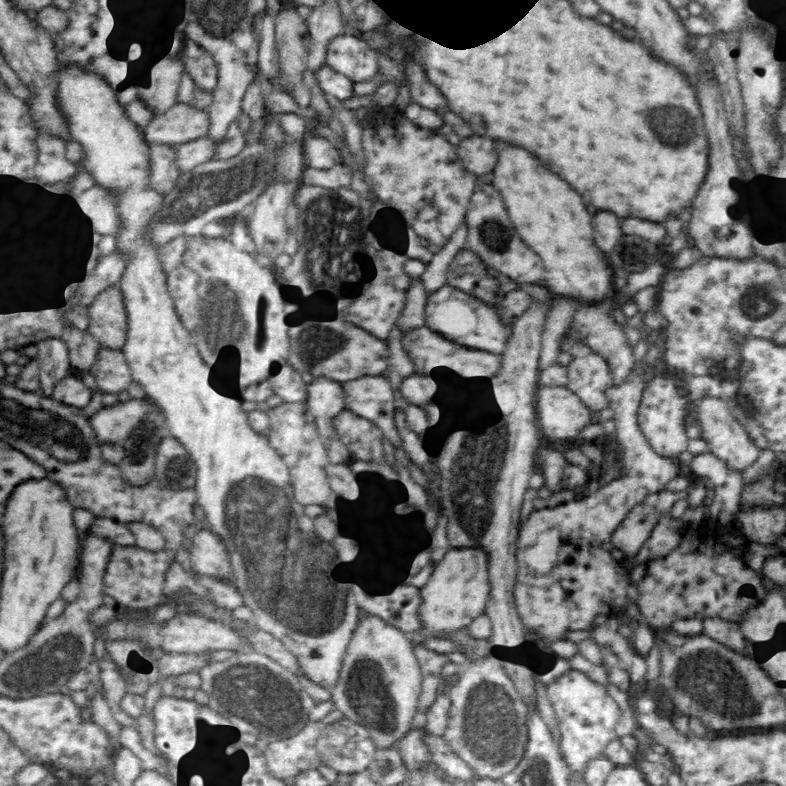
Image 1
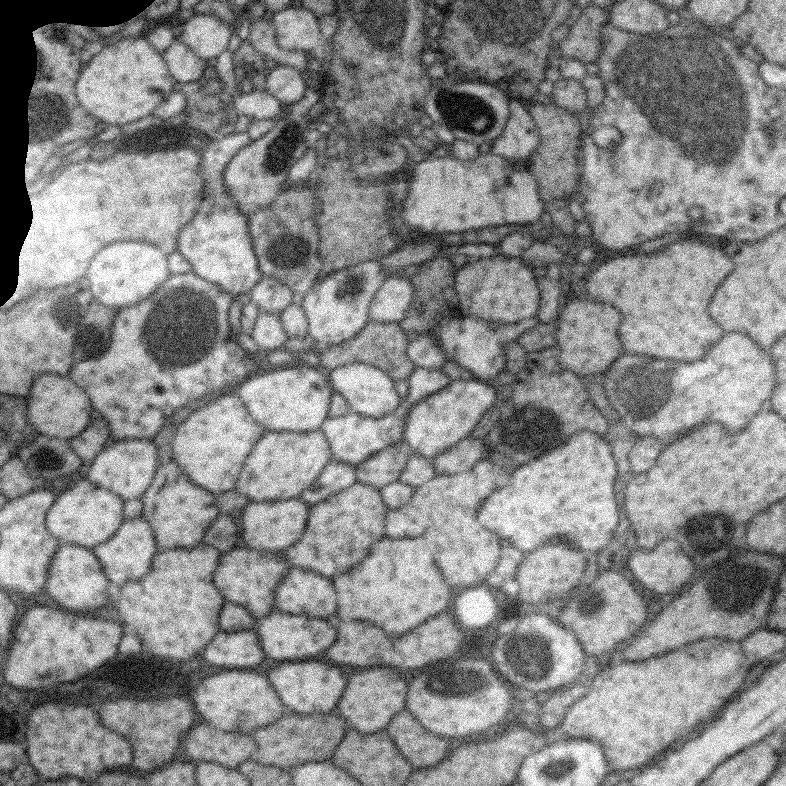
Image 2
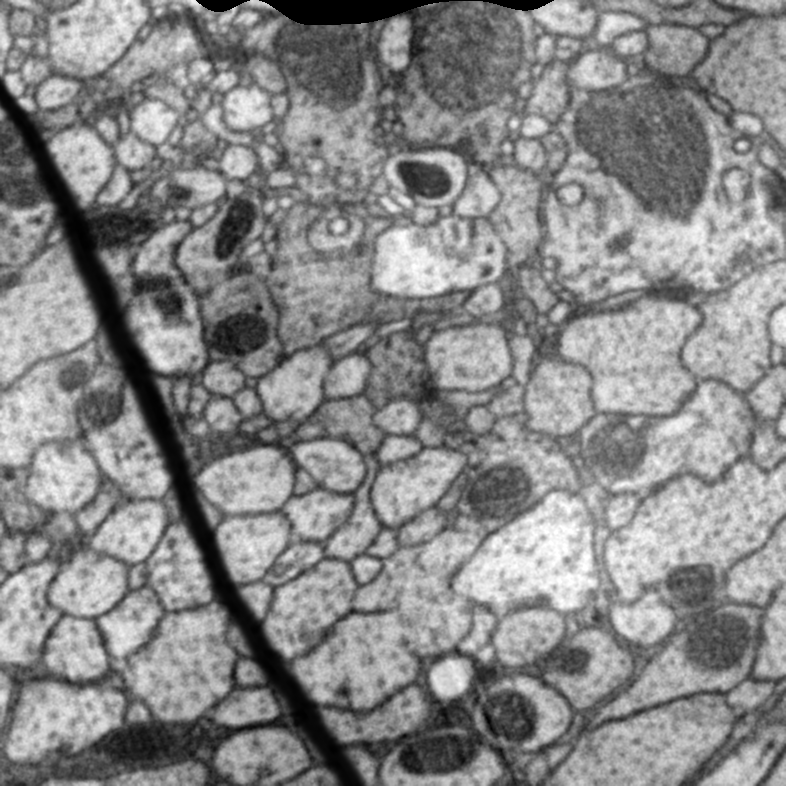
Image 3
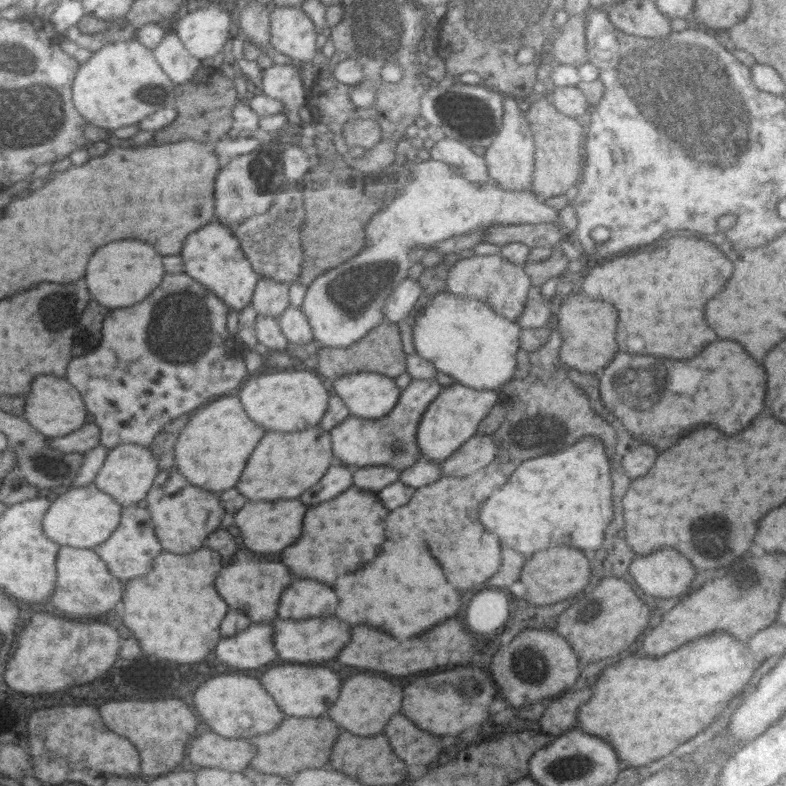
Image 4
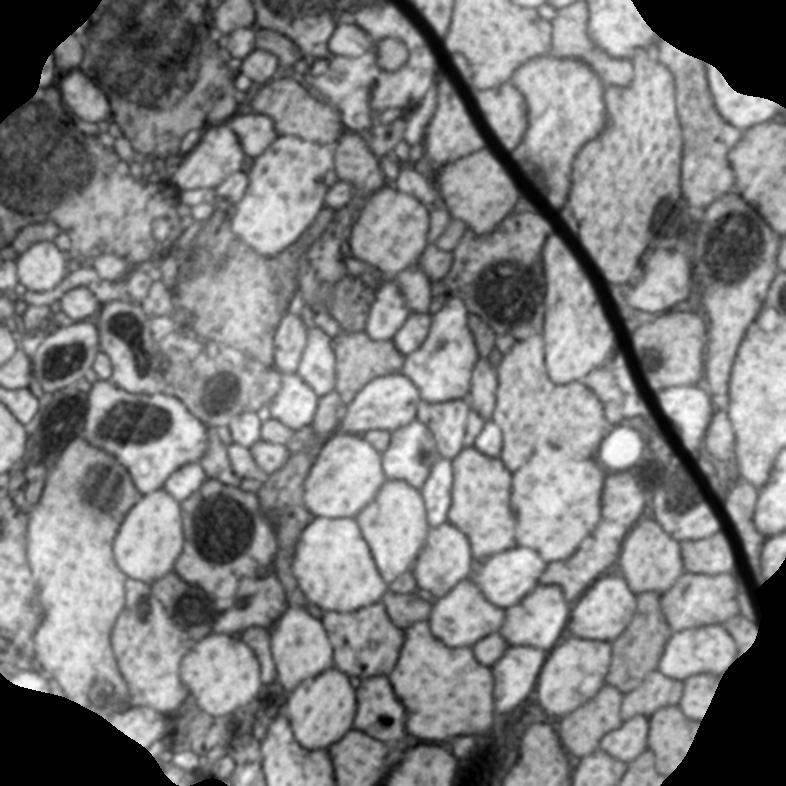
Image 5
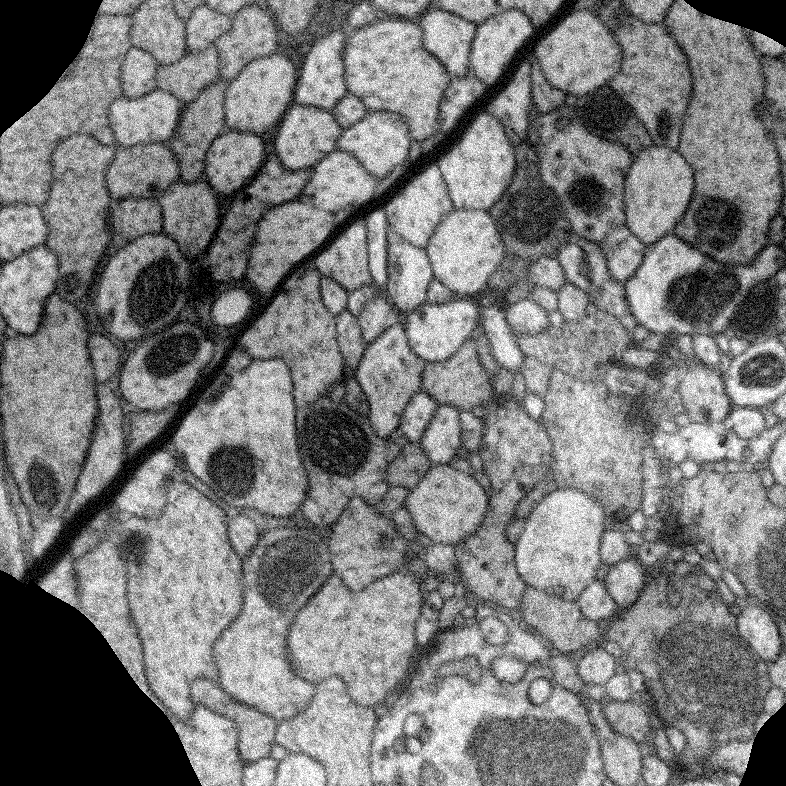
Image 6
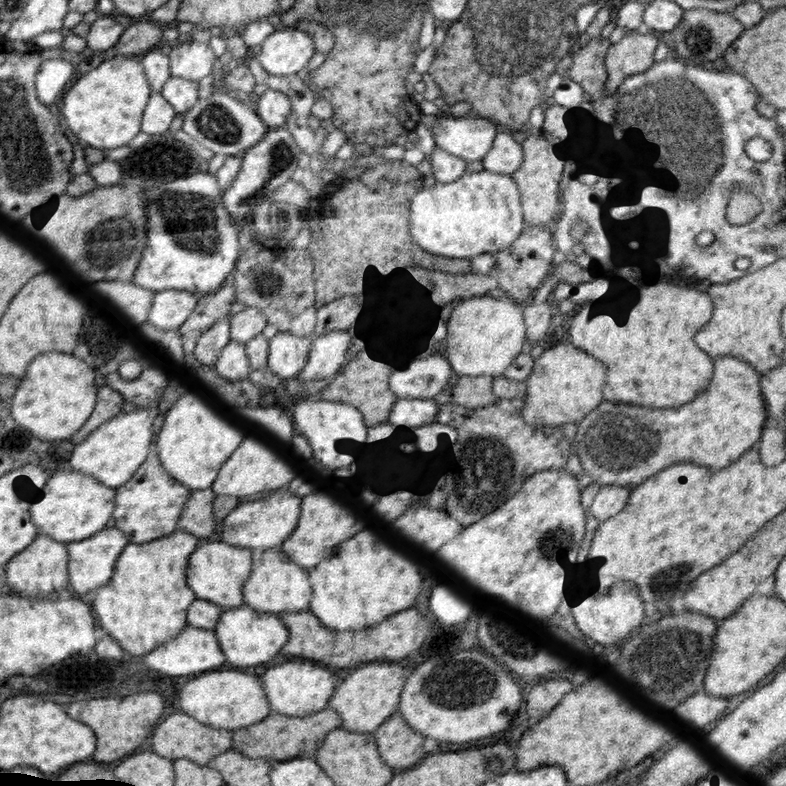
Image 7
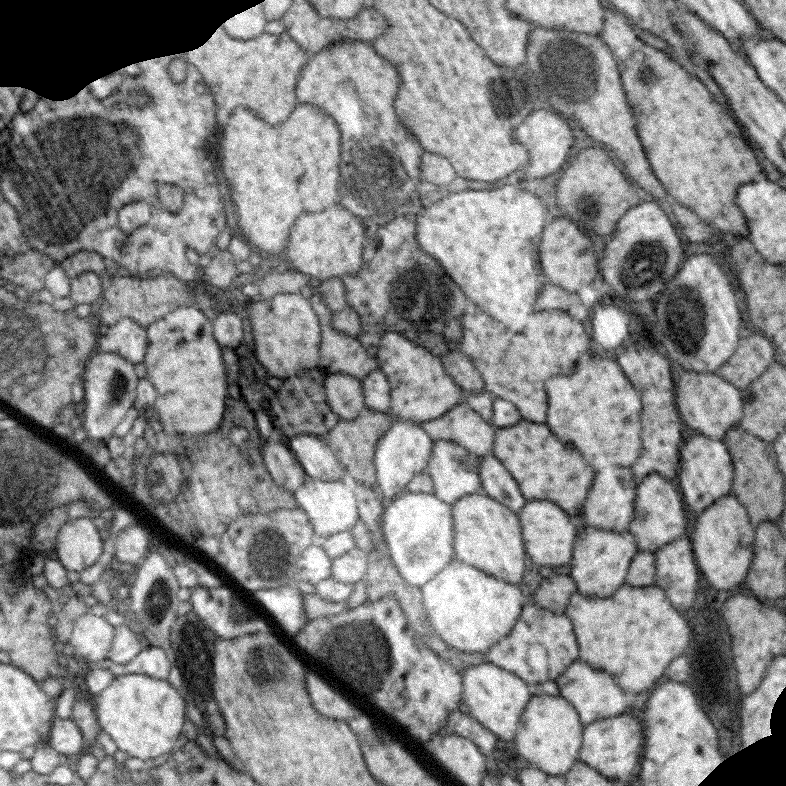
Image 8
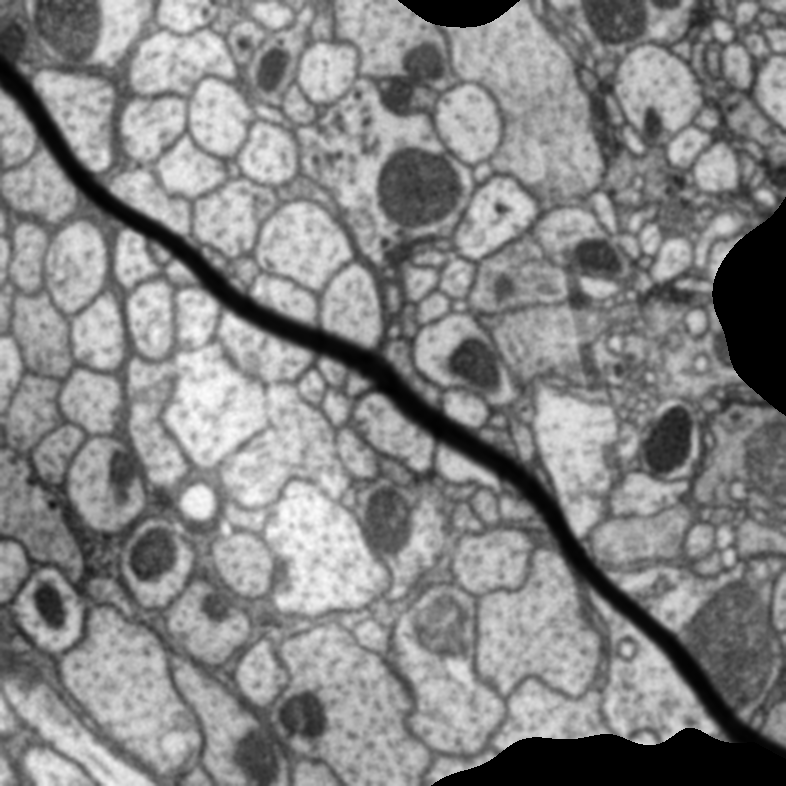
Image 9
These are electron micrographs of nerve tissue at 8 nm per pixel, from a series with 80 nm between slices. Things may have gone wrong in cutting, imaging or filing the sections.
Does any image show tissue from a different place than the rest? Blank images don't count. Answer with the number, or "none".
1

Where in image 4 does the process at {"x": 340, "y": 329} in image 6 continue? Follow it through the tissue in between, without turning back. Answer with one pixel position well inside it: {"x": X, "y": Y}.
{"x": 481, "y": 451}

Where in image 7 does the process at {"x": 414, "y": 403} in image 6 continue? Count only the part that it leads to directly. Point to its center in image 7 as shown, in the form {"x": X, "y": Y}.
{"x": 406, "y": 412}

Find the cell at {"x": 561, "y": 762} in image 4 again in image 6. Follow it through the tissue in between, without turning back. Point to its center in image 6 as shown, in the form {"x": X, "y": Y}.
{"x": 21, "y": 287}

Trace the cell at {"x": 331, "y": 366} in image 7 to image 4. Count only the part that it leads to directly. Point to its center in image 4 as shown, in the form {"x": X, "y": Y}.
{"x": 402, "y": 302}

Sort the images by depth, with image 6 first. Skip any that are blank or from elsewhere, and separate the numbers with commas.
6, 7, 5, 8, 3, 2, 9, 4

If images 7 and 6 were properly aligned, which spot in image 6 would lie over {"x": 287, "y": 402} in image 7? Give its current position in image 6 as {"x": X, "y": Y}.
{"x": 482, "y": 301}

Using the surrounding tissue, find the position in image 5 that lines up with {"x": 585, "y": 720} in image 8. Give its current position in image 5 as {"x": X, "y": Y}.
{"x": 358, "y": 724}

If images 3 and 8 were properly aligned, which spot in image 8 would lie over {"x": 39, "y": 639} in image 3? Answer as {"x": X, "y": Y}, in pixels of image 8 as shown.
{"x": 602, "y": 778}

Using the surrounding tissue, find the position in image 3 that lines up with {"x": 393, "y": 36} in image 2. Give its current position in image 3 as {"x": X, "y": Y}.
{"x": 347, "y": 107}

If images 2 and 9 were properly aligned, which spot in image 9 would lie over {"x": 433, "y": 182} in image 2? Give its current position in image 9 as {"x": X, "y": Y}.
{"x": 593, "y": 423}

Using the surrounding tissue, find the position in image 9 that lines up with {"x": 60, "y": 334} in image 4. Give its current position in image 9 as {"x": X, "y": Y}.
{"x": 400, "y": 64}

